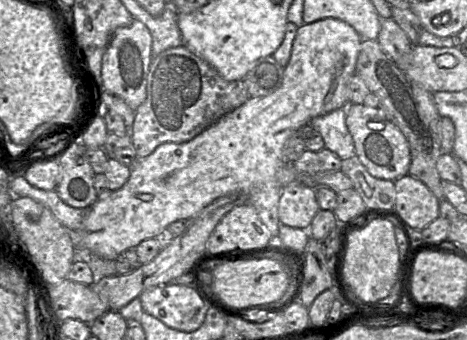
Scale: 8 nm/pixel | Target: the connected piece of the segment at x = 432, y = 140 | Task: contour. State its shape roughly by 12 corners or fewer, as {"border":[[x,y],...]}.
{"border":[[377,40],[356,75],[407,139],[408,174],[444,199],[440,139],[411,81]]}

